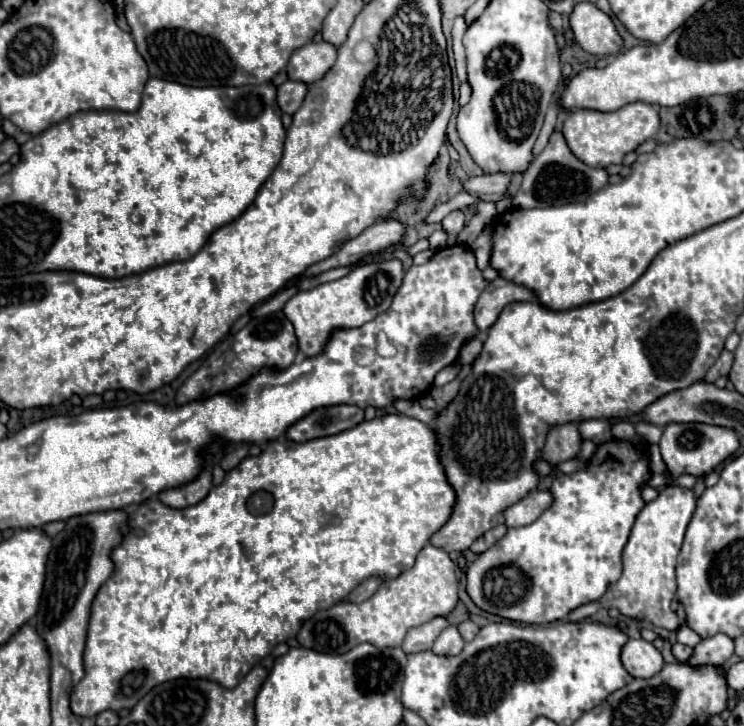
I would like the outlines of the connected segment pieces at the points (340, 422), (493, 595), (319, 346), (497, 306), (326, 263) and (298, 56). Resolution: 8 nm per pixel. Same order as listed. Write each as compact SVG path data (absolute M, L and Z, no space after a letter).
M331 405L331 407L317 407L307 413L303 419L293 423L287 429L287 439L291 441L309 441L317 437L335 435L347 431L363 421L363 409L357 405Z
M615 439L599 445L589 459L587 469L555 479L551 487L555 501L535 523L509 529L501 541L477 555L477 559L467 567L467 593L471 601L479 609L503 619L529 625L549 625L567 619L567 615L579 605L601 599L607 585L621 577L621 551L637 513L645 505L639 497L639 485L647 479L649 455L645 449L639 451L633 445Z
M387 259L379 263L367 263L353 269L343 279L317 285L309 291L301 291L295 297L291 297L283 313L293 323L295 335L299 341L299 351L303 357L317 357L325 351L333 331L337 329L357 329L369 321L373 321L377 315L385 313L391 305L393 295L397 293L399 285L403 281L403 265L397 259Z
M497 277L479 295L479 301L475 305L475 325L479 327L479 331L487 331L495 323L495 319L499 317L505 305L515 301L533 301L533 299L535 295L529 289Z
M377 221L375 225L367 227L355 239L345 241L341 245L341 249L337 253L333 253L331 257L307 267L301 277L309 279L309 277L317 277L323 271L329 271L333 267L343 267L343 265L357 263L359 259L365 259L371 253L377 253L377 251L383 251L387 247L393 247L393 245L401 243L401 239L403 239L403 225L401 223L397 223L397 221Z
M325 41L307 43L291 55L287 65L287 77L291 81L303 81L309 85L325 77L325 73L333 67L335 57L337 49L333 45L327 45Z

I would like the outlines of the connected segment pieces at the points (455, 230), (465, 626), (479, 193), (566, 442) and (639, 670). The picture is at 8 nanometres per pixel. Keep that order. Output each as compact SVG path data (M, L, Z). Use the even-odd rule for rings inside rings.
M451 211L443 221L443 231L447 233L447 245L457 245L457 235L465 227L465 215L463 211Z
M465 619L463 623L459 623L459 633L461 633L461 637L465 639L465 641L471 641L477 633L479 633L479 627L471 621L471 619Z
M485 173L481 177L473 177L465 181L465 191L471 193L473 197L481 199L481 201L491 201L495 203L497 211L503 213L507 209L511 209L511 201L513 197L507 195L509 183L511 183L511 173Z
M575 423L555 425L547 435L547 443L545 443L541 457L553 465L559 465L581 453L581 441L583 439Z
M629 639L621 651L621 663L629 675L639 679L653 677L663 669L661 653L645 639Z

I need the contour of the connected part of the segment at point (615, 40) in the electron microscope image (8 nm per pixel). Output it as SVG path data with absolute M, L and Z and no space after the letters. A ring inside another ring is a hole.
M577 3L569 15L569 25L575 41L587 53L613 55L623 45L613 21L593 3Z

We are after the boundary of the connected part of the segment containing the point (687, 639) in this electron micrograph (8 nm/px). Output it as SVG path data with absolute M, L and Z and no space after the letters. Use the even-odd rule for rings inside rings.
M681 627L681 629L677 631L677 641L683 643L683 645L689 645L689 647L695 647L695 645L701 641L701 637L699 637L693 629Z

